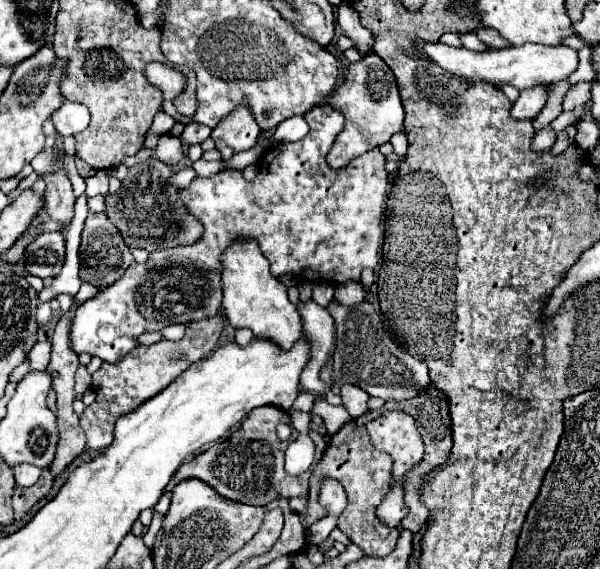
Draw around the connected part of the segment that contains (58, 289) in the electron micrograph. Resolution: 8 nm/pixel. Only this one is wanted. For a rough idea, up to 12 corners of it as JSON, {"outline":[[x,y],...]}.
{"outline":[[87,196],[75,202],[61,276],[39,293],[41,302],[59,294],[75,296],[83,284],[79,270],[81,230],[87,218]]}

